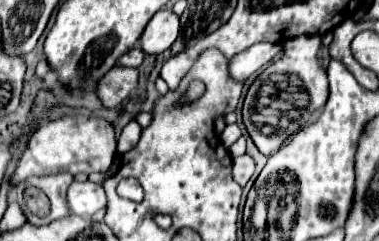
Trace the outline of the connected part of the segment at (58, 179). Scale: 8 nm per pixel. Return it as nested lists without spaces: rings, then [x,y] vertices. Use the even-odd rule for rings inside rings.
[[[66,171],[44,175],[44,177],[30,177],[30,179],[26,179],[26,185],[34,185],[34,187],[42,189],[50,197],[50,203],[52,203],[50,215],[44,217],[44,219],[32,215],[30,211],[24,211],[28,223],[32,223],[32,225],[46,225],[50,221],[68,217],[70,209],[66,209],[66,189],[68,189],[70,183],[72,183],[72,175],[66,173]]]

